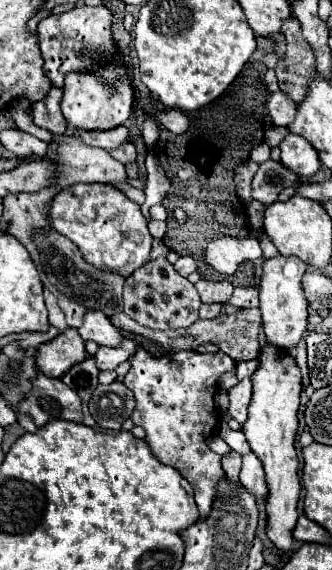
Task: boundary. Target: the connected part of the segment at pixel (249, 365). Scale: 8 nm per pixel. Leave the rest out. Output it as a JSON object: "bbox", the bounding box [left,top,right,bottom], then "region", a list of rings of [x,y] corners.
{"bbox":[235,360,259,380],"region":[[[249,360],[249,362],[239,362],[239,364],[237,364],[237,372],[235,372],[235,374],[237,374],[237,378],[239,378],[239,380],[243,380],[243,378],[249,378],[249,376],[251,376],[251,374],[255,372],[257,364],[259,364],[257,360]]]}

